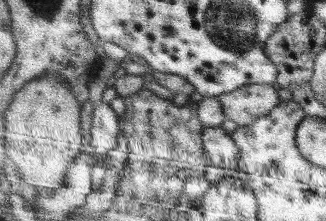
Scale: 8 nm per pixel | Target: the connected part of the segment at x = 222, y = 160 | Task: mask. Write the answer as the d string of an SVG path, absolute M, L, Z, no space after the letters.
M222 126L207 128L203 133L204 145L216 166L228 171L239 166L240 148L233 134Z

